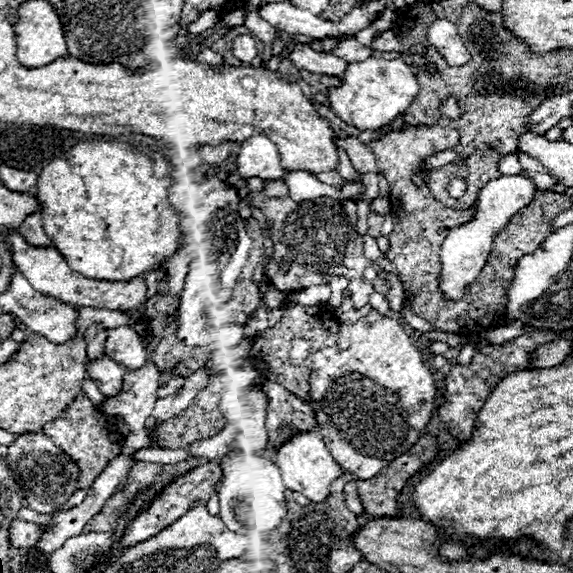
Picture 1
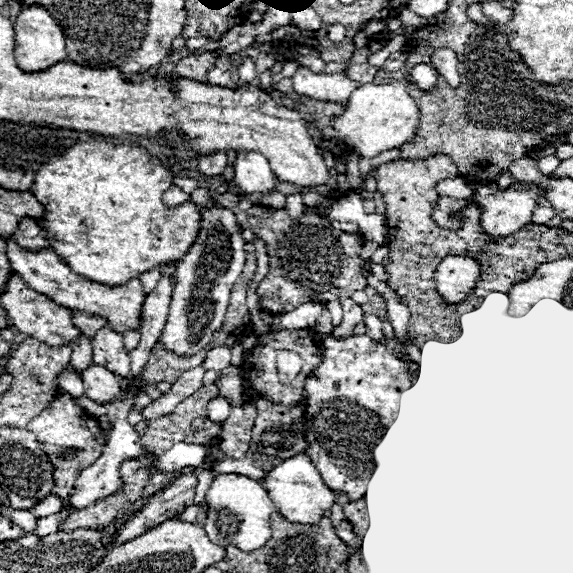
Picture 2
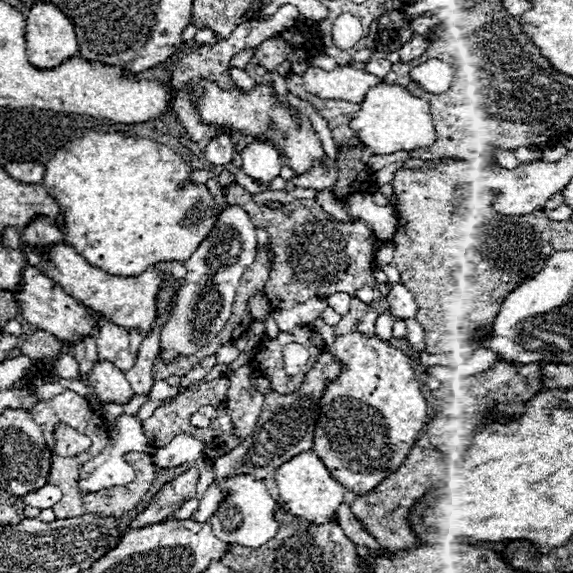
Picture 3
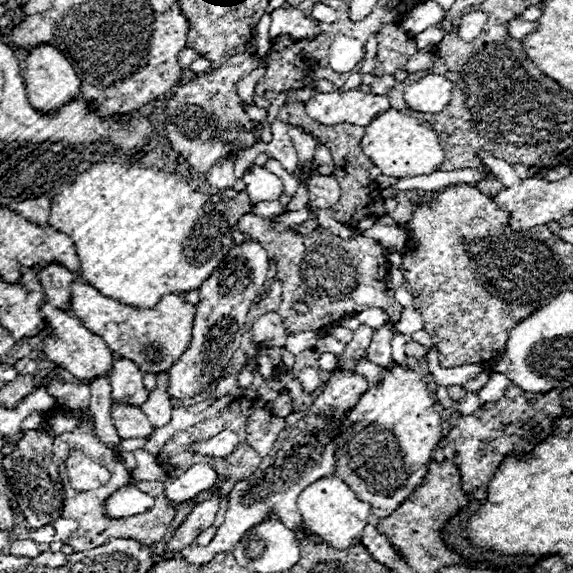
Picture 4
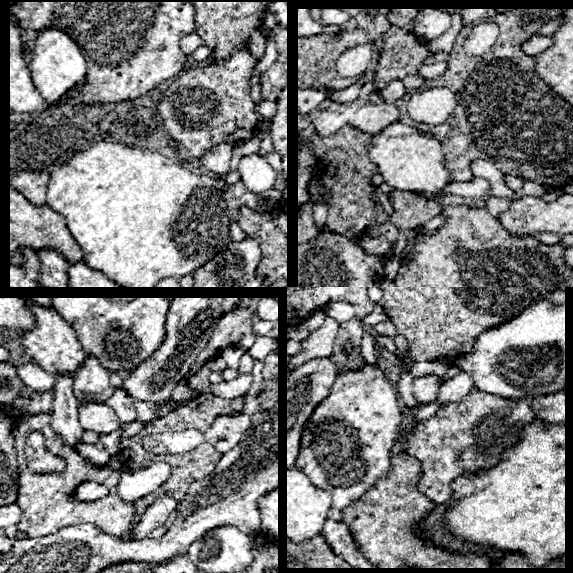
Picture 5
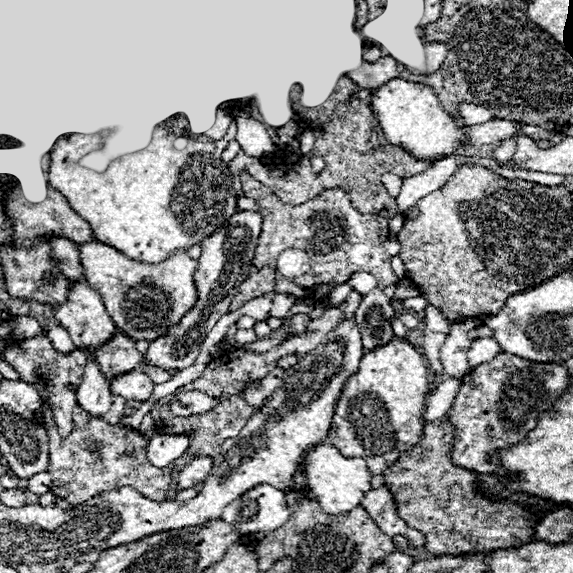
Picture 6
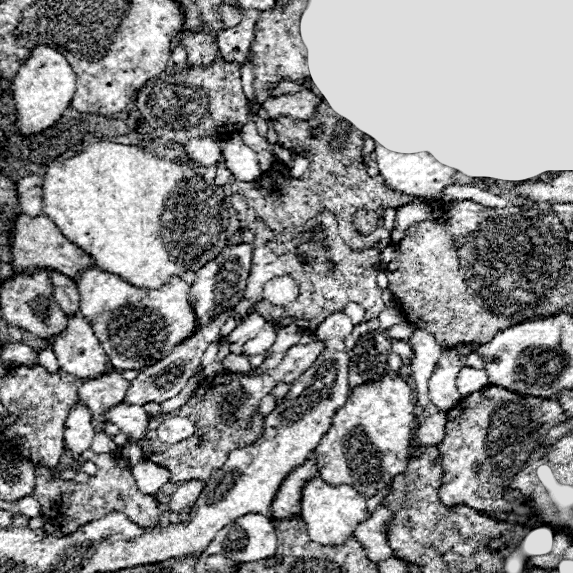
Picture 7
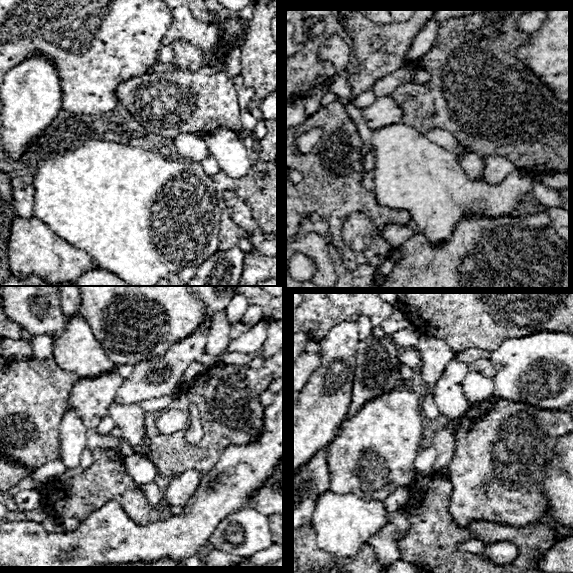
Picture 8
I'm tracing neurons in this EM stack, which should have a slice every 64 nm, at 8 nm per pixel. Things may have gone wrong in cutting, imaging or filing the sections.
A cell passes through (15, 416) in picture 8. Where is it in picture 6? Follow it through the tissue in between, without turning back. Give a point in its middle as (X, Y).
(50, 372)

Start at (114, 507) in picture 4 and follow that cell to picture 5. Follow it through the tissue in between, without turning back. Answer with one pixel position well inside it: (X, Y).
(86, 492)

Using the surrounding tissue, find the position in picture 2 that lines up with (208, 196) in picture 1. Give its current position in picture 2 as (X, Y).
(204, 211)

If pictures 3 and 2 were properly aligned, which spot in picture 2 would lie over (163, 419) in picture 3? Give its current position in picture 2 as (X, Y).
(159, 428)

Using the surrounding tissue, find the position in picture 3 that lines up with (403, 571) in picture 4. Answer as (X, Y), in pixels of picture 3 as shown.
(380, 553)

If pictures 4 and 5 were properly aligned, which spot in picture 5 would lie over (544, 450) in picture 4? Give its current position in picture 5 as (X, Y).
(505, 452)

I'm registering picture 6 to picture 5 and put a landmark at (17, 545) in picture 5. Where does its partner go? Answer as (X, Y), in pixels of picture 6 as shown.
(52, 512)

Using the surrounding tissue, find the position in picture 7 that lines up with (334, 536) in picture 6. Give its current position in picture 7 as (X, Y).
(321, 564)

